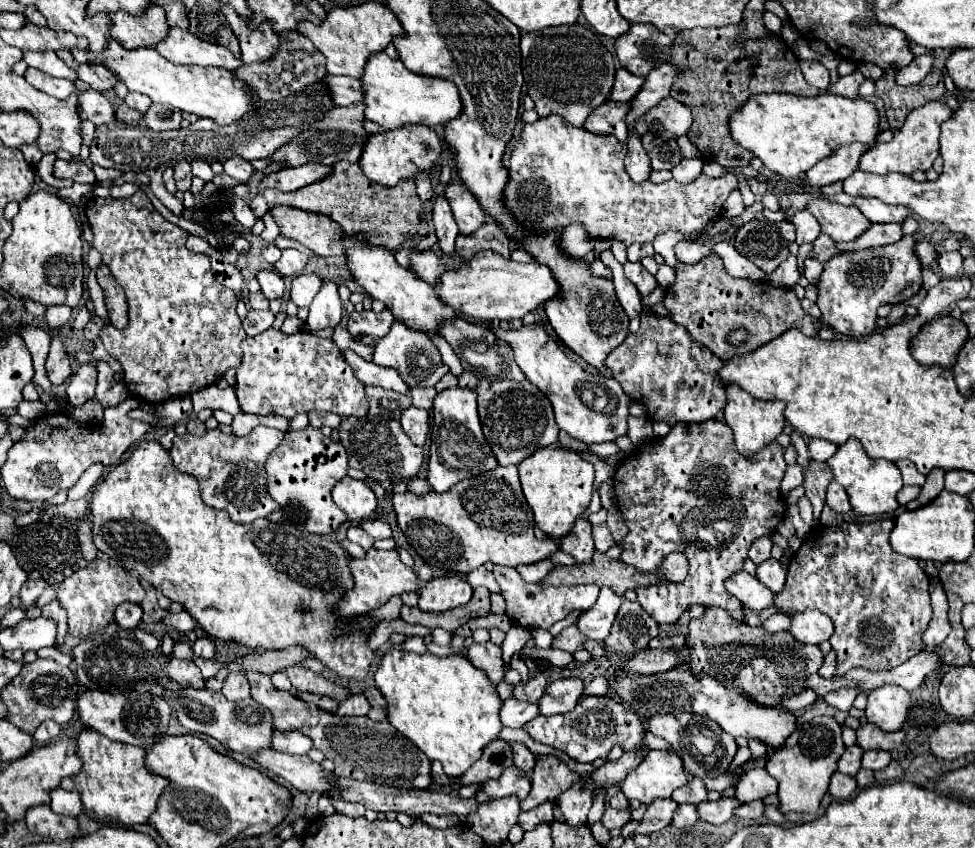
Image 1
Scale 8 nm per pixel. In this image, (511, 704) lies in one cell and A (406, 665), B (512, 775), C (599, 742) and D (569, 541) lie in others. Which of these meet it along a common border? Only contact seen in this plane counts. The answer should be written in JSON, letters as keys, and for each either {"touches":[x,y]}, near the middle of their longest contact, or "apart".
{"A":{"touches":[499,715]},"B":"apart","C":{"touches":[529,719]},"D":"apart"}

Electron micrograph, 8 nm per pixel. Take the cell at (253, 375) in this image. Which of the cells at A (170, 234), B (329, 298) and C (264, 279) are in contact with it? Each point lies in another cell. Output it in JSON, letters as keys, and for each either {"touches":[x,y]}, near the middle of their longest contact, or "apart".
{"A":{"touches":[241,354]},"B":{"touches":[309,330]},"C":"apart"}

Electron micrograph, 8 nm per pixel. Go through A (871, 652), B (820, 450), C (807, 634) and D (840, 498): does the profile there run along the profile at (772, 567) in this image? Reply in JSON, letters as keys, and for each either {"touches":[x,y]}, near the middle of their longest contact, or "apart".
{"A":{"touches":[784,582]},"B":"apart","C":"apart","D":"apart"}

